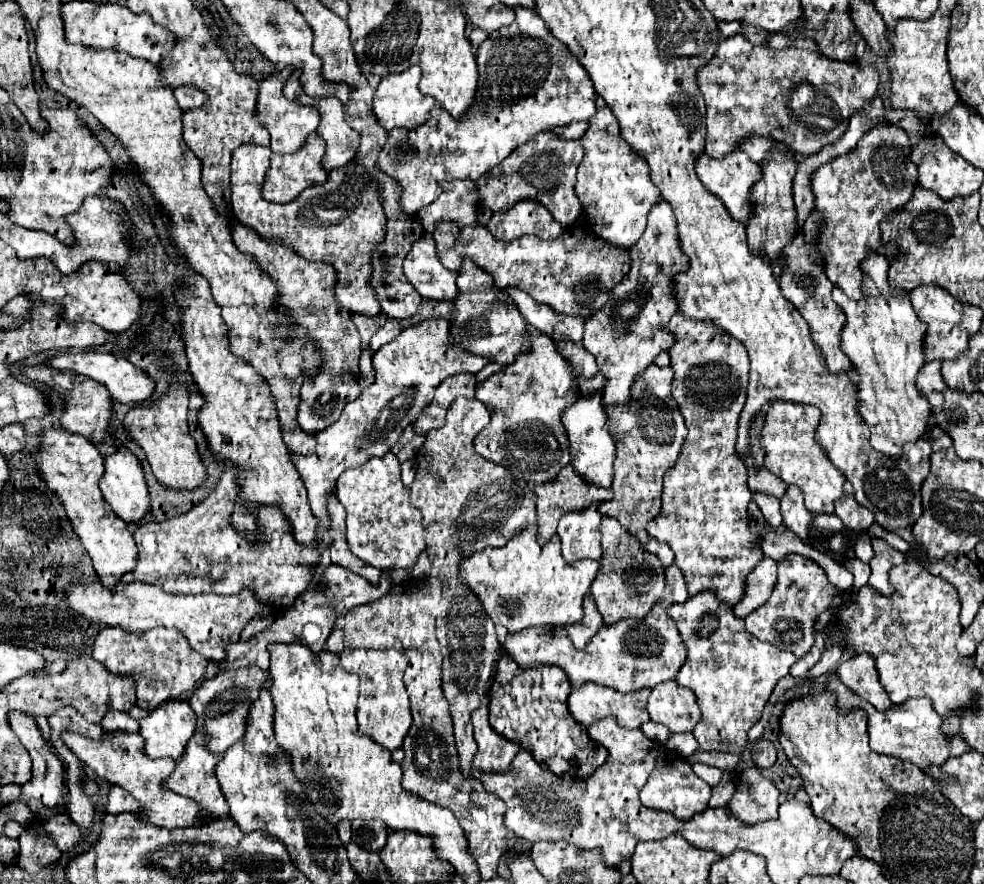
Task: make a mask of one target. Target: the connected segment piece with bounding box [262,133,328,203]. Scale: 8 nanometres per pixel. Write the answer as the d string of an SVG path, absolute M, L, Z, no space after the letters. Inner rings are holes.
M312 133L308 137L308 143L304 149L296 151L293 154L272 155L272 165L266 173L266 185L264 185L264 199L274 201L274 203L290 203L292 199L296 199L296 195L300 195L300 191L318 185L318 183L326 183L328 179L328 171L324 171L324 139L320 139L318 133Z

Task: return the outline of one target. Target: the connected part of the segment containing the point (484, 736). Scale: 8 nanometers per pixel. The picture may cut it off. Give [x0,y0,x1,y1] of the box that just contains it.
[472,705,520,773]

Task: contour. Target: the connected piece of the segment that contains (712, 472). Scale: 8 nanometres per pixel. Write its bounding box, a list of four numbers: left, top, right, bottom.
[648,313,764,605]

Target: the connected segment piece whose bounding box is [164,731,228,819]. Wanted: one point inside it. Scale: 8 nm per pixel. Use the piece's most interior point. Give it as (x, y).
(194, 777)

